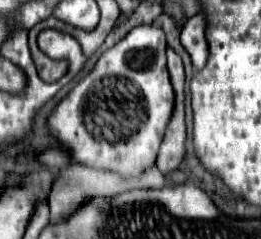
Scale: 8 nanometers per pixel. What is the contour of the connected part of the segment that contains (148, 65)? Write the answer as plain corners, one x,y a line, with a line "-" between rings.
133,27
125,39
121,39
99,57
95,69
85,79
81,79
81,83
55,107
55,111
47,119
49,129
65,147
71,149
69,153
79,163
119,171
123,175
139,175
147,165
155,161
165,123
169,121
173,109
173,87
169,83
165,65
165,47
167,41
161,27

